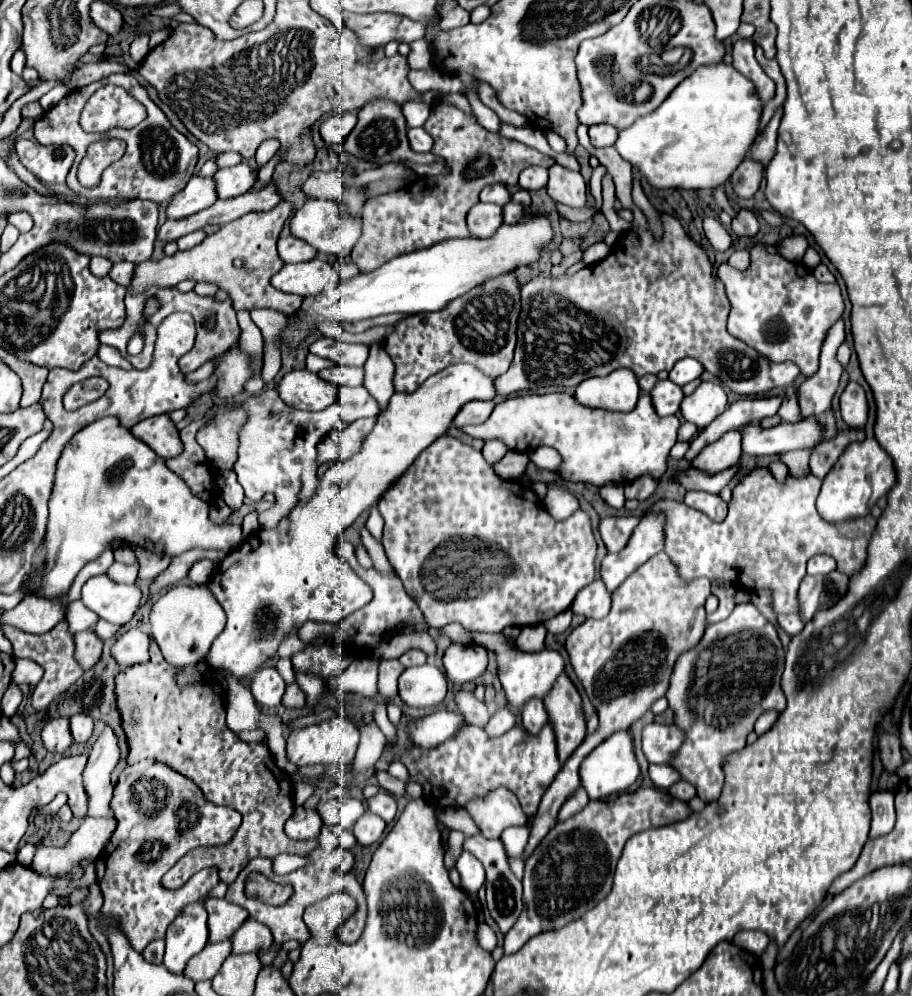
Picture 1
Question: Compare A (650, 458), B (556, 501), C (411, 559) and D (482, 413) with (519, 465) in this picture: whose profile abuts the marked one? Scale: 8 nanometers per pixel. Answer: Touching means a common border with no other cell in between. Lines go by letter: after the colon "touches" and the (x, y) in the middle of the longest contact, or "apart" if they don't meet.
A: touches (518, 451)
B: apart
C: touches (502, 477)
D: apart

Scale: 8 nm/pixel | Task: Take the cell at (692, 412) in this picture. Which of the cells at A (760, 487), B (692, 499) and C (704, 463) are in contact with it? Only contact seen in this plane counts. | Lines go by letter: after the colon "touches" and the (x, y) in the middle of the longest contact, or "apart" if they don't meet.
A: apart
B: apart
C: apart

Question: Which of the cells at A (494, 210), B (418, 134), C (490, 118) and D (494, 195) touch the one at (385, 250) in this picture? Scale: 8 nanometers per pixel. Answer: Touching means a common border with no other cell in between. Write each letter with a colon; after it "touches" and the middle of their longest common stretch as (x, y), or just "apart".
A: touches (467, 222)
B: touches (431, 137)
C: touches (484, 127)
D: touches (490, 183)

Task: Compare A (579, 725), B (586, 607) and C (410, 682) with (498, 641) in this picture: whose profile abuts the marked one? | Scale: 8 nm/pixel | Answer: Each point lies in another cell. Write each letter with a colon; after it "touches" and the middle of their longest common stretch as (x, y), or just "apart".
A: touches (553, 686)
B: apart
C: apart

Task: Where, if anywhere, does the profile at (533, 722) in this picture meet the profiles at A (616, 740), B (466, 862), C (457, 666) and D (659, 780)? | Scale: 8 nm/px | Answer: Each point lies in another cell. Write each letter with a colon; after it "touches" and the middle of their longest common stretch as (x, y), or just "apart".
A: apart
B: apart
C: apart
D: apart

